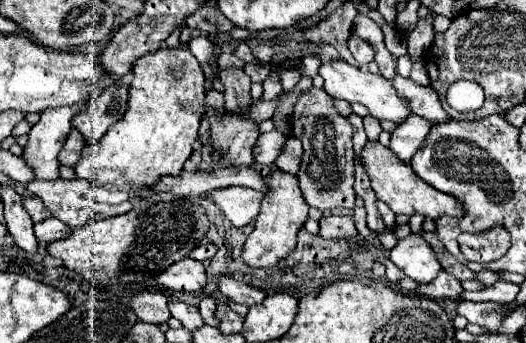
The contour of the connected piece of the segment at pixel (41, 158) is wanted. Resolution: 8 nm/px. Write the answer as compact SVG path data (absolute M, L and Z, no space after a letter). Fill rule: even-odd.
M74 104L72 108L54 108L42 114L40 122L28 132L28 144L24 146L24 162L32 168L34 180L58 180L60 162L58 152L64 146L68 132L72 130L72 116L84 108L84 104Z

